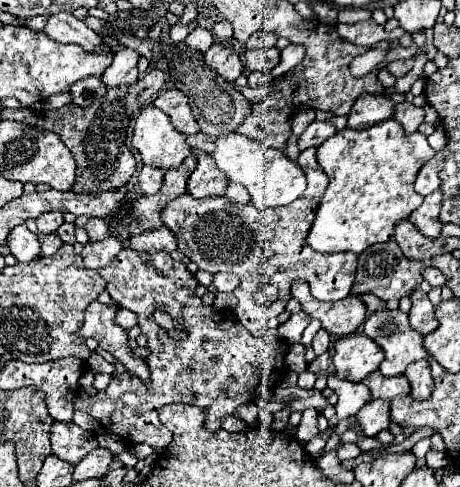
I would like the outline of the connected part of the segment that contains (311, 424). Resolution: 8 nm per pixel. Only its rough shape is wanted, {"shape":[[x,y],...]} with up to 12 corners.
{"shape":[[314,408],[306,410],[296,428],[296,440],[308,442],[318,434]]}

